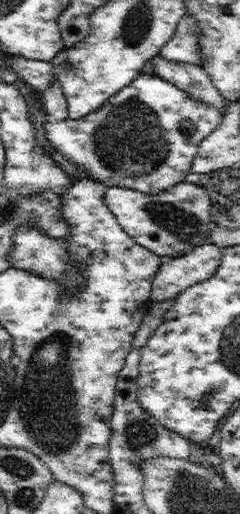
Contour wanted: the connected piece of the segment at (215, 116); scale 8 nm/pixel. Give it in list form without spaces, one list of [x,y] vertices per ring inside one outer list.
[[[139,74],[129,86],[113,94],[81,120],[47,122],[47,142],[69,162],[87,170],[105,188],[129,188],[147,196],[169,192],[191,172],[199,144],[221,124],[221,112],[193,100],[189,92],[163,82],[159,76]]]

